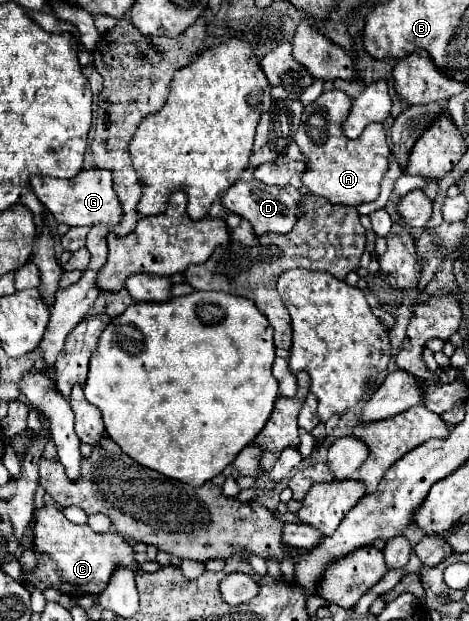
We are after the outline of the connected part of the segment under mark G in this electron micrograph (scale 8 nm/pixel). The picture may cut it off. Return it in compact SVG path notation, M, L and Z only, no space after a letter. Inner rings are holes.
M89 169L81 171L75 179L53 179L53 177L39 177L33 175L29 179L29 185L37 199L45 205L45 209L55 217L57 223L65 223L69 227L81 227L81 225L117 225L123 219L123 211L117 199L117 193L113 191L113 179L111 173L105 169Z

